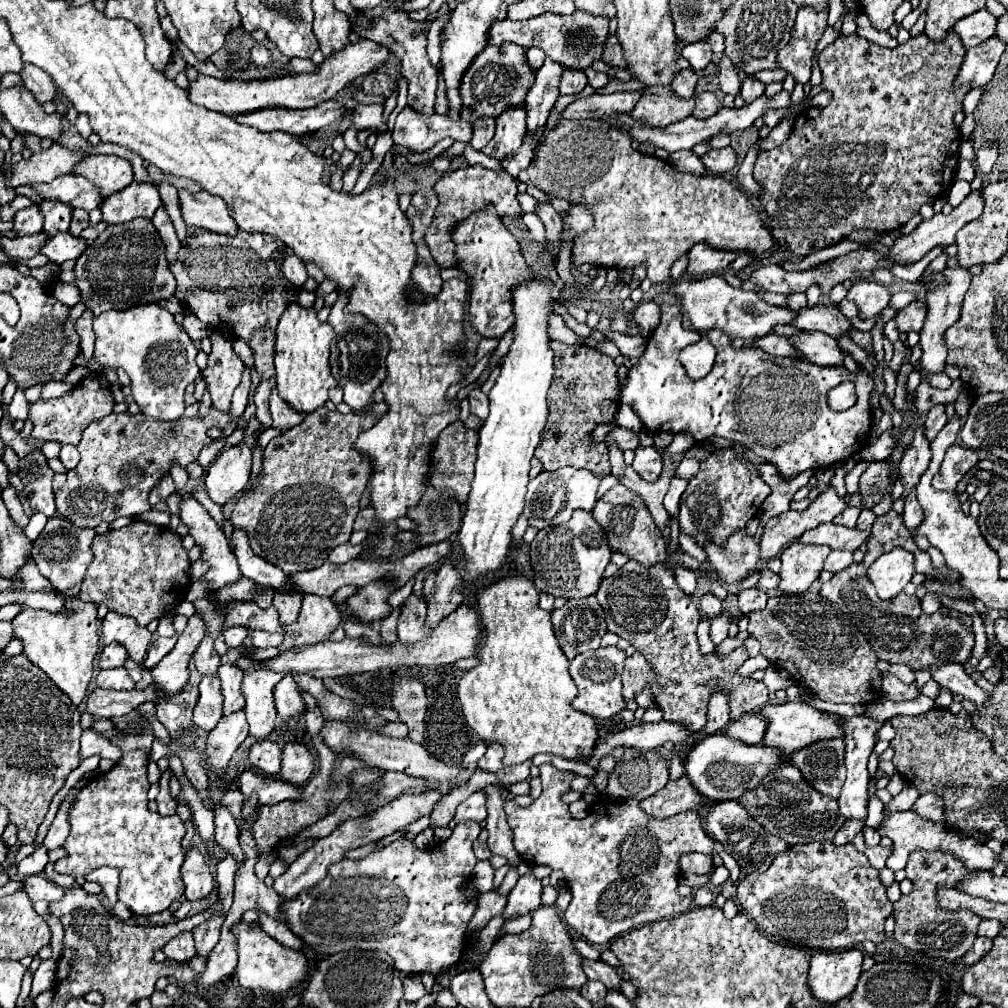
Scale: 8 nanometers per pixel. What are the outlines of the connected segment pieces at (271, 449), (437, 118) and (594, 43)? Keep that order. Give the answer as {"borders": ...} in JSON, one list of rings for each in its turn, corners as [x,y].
{"borders":[[[[319,408],[307,414],[301,424],[273,438],[263,450],[263,470],[253,484],[255,490],[241,496],[231,512],[235,528],[241,528],[249,536],[249,544],[257,556],[277,564],[285,574],[317,568],[325,562],[327,552],[339,544],[345,544],[353,532],[353,520],[359,512],[359,498],[367,486],[371,464],[353,450],[357,436],[377,422],[373,416],[341,414],[329,408]]],[[[405,106],[395,120],[393,142],[415,152],[425,152],[447,136],[469,144],[471,132],[473,126],[465,120],[449,120],[449,114],[437,112],[433,112],[433,116],[421,116],[421,112],[413,112],[413,108]]],[[[545,12],[541,16],[513,22],[513,20],[497,20],[489,28],[487,44],[503,44],[505,40],[521,44],[521,46],[539,46],[551,56],[555,62],[561,62],[565,68],[585,70],[591,66],[593,60],[601,58],[603,44],[607,40],[609,20],[601,16],[591,16],[587,12],[573,12],[569,16],[559,16],[553,12]]]]}

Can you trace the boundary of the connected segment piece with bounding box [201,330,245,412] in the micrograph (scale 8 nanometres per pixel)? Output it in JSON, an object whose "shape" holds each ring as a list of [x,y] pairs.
{"shape":[[[213,332],[209,336],[213,348],[209,354],[209,364],[201,372],[203,380],[209,384],[211,400],[217,410],[227,412],[231,408],[233,390],[241,384],[243,376],[243,362],[233,350],[233,340],[225,332]]]}

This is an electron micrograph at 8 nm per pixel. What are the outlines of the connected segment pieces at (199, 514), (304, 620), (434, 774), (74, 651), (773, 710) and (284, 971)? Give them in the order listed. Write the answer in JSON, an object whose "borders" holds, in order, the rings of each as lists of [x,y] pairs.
{"borders":[[[[195,498],[181,500],[181,522],[189,528],[189,534],[195,538],[195,544],[201,546],[201,560],[205,560],[209,564],[209,570],[199,580],[189,584],[183,598],[187,602],[195,602],[199,598],[205,598],[207,592],[211,592],[211,590],[219,590],[227,584],[235,584],[241,578],[241,570],[237,568],[237,560],[233,556],[233,550],[229,548],[229,542],[227,542],[223,530],[219,528],[219,524],[209,516],[209,512]]],[[[303,594],[297,624],[284,626],[286,633],[297,634],[295,646],[305,646],[327,640],[327,636],[339,626],[339,622],[341,614],[333,606],[331,598],[323,598],[317,594]]],[[[325,722],[323,730],[321,730],[321,736],[325,740],[325,744],[333,750],[333,752],[351,752],[355,756],[359,756],[365,764],[369,766],[377,766],[381,770],[395,770],[395,772],[405,772],[409,776],[421,776],[421,778],[427,778],[427,780],[437,780],[439,782],[439,792],[441,794],[449,794],[451,790],[467,784],[469,780],[465,782],[459,782],[455,784],[453,780],[463,772],[461,766],[453,766],[453,764],[445,764],[441,760],[437,760],[435,756],[431,756],[427,752],[427,748],[423,744],[417,744],[413,740],[399,740],[399,738],[389,738],[389,736],[383,736],[383,734],[377,734],[377,732],[365,732],[365,730],[359,730],[359,732],[353,732],[349,726],[345,726],[343,722]]],[[[53,590],[61,600],[65,600],[65,612],[47,612],[21,606],[21,612],[11,620],[13,634],[23,642],[23,654],[39,666],[69,698],[73,704],[81,704],[87,694],[89,680],[93,676],[93,660],[99,650],[97,636],[97,606],[83,604],[77,596],[65,596]]],[[[801,700],[785,702],[785,704],[767,704],[759,714],[765,716],[765,720],[769,720],[761,746],[771,746],[773,750],[777,750],[781,754],[791,754],[791,752],[805,748],[823,738],[843,736],[843,730],[837,726],[837,718],[825,718],[819,710],[807,706]]],[[[239,920],[233,924],[233,934],[235,934],[235,948],[237,948],[237,968],[235,968],[235,978],[243,988],[249,990],[269,990],[269,992],[279,992],[285,994],[291,988],[297,988],[305,980],[307,972],[307,958],[299,950],[285,948],[277,940],[273,940],[269,934],[261,930],[259,924],[247,924],[245,920]]]]}

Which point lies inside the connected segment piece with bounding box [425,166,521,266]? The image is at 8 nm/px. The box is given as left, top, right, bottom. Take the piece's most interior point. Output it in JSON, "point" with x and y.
{"point":[466,190]}

